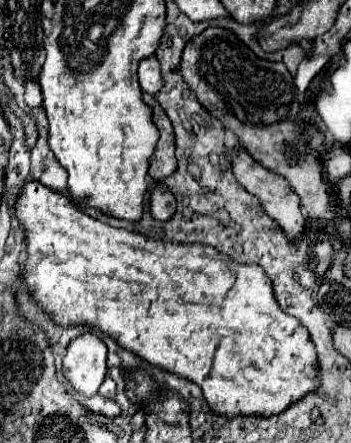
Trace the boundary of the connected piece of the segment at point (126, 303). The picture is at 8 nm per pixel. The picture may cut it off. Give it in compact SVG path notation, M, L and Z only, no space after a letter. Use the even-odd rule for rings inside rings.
M38 181L26 183L22 189L22 197L18 199L16 205L16 213L18 219L22 221L24 229L26 229L26 249L28 249L28 261L26 261L26 271L22 271L22 279L30 285L30 289L34 291L34 297L38 299L40 305L46 307L48 315L58 323L58 325L76 325L76 323L84 323L84 325L94 325L100 327L102 333L114 337L124 349L140 355L142 359L146 359L152 365L158 365L174 375L186 377L190 381L194 381L196 385L200 385L210 409L214 409L220 415L228 415L228 417L238 417L238 415L260 415L260 417L270 417L270 415L278 415L282 413L282 409L288 409L292 403L300 401L304 395L308 393L316 393L320 387L320 367L318 367L318 355L314 349L314 343L310 339L310 333L306 331L306 327L286 315L272 293L272 283L268 279L268 275L252 263L238 263L232 261L228 255L222 255L218 249L210 247L210 245L200 245L200 243L172 243L172 241L160 241L160 239L148 239L136 231L126 231L126 229L118 229L112 227L100 219L94 219L86 213L82 213L80 209L76 209L68 197L40 185Z

